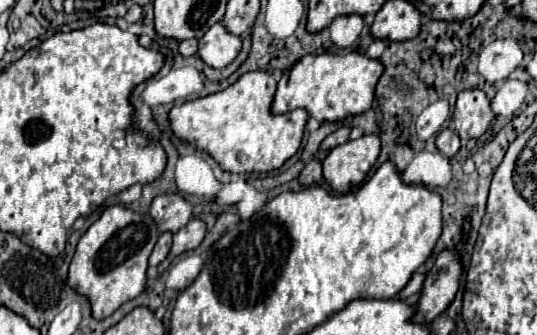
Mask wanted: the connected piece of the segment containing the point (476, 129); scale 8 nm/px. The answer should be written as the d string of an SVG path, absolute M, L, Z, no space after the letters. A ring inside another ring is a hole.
M469 89L459 93L453 113L455 129L459 131L459 135L469 135L477 139L487 131L491 119L493 113L489 107L489 99L481 89Z

